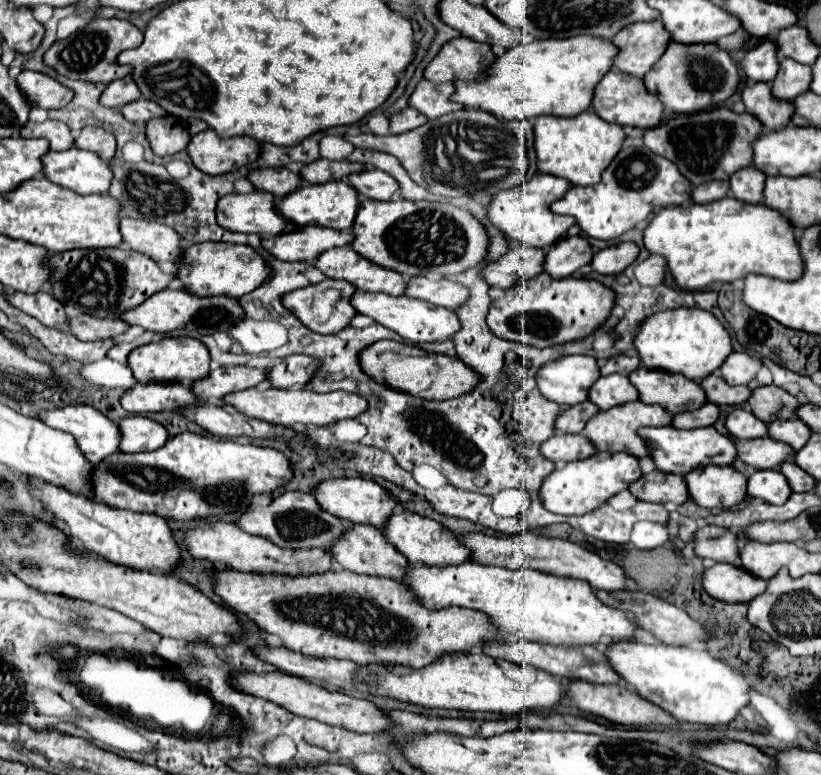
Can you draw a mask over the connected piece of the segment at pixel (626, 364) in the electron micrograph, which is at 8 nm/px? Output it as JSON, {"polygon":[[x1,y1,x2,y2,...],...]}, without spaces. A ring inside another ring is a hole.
{"polygon":[[618,354,618,356,608,358,600,366,600,374,614,374,614,372,618,372,618,374,628,376,638,366,640,366,640,358,638,356,622,356,622,354]]}

